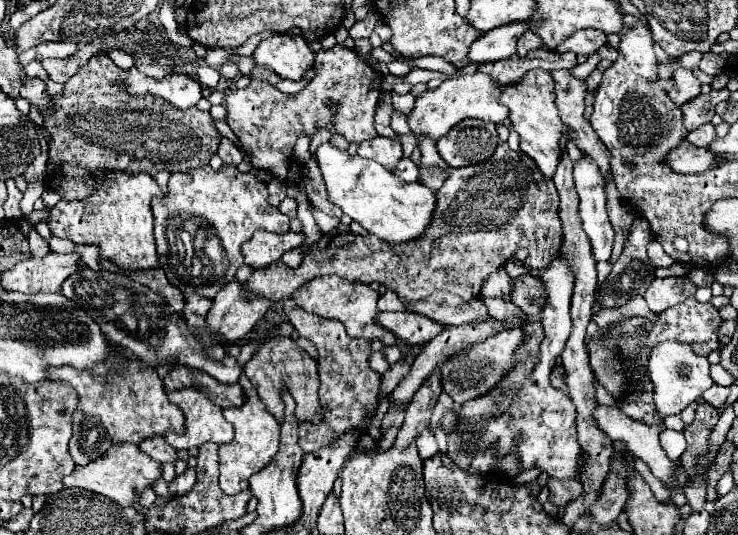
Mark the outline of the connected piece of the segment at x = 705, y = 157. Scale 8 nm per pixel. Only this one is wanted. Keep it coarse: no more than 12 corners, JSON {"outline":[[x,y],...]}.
{"outline":[[687,141],[663,163],[675,173],[703,173],[721,165],[709,149]]}

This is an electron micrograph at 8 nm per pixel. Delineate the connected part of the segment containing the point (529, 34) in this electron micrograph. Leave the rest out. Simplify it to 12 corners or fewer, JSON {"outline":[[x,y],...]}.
{"outline":[[525,31],[517,41],[517,53],[525,55],[543,45],[533,31]]}

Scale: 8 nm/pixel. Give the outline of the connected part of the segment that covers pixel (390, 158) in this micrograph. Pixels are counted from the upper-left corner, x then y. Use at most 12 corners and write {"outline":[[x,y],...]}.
{"outline":[[377,135],[357,155],[391,171],[403,157],[397,139]]}

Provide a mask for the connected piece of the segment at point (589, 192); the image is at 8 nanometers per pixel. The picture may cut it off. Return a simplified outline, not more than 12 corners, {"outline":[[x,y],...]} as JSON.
{"outline":[[589,157],[575,163],[579,215],[595,261],[607,261],[615,231],[603,173]]}

